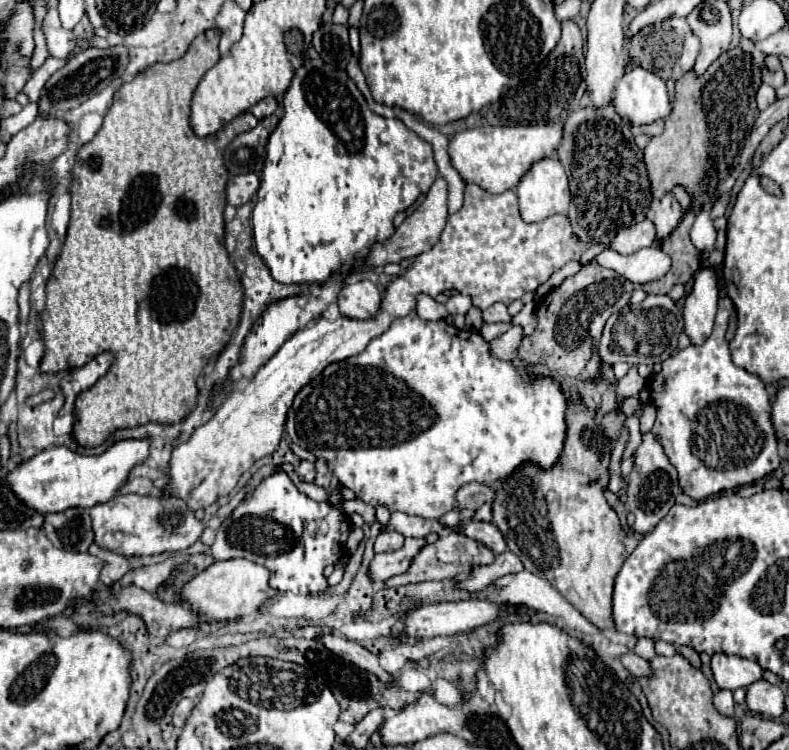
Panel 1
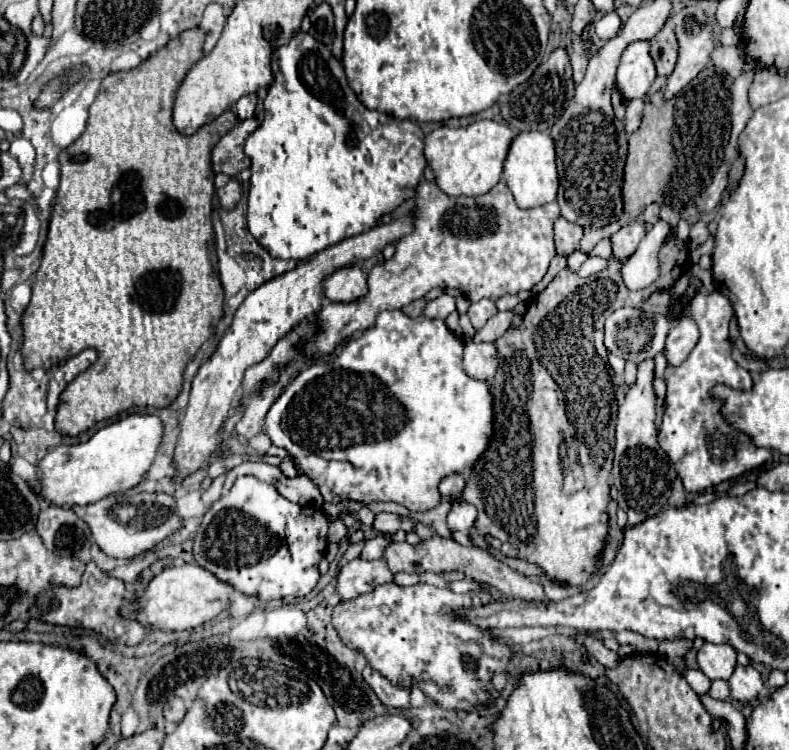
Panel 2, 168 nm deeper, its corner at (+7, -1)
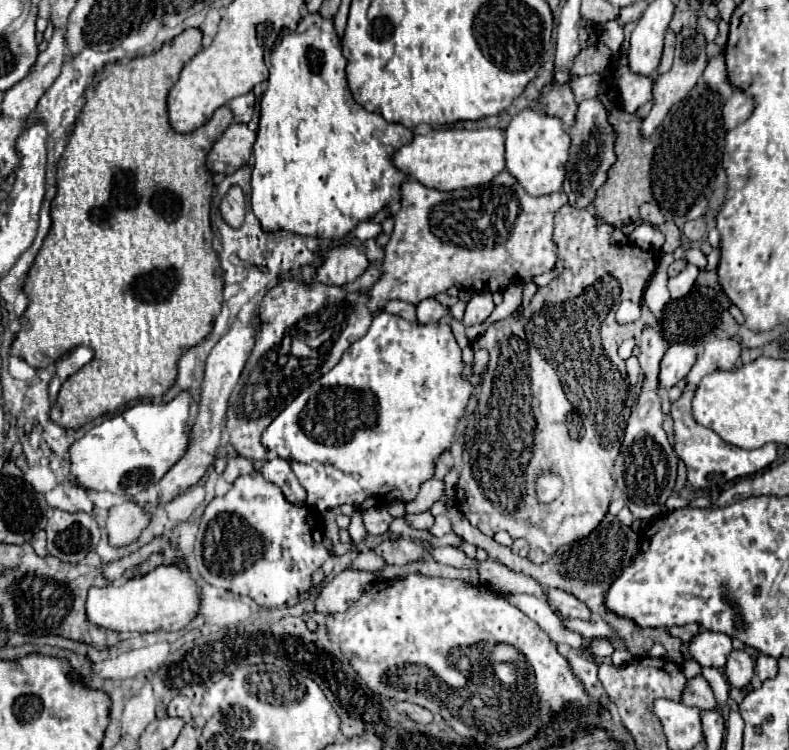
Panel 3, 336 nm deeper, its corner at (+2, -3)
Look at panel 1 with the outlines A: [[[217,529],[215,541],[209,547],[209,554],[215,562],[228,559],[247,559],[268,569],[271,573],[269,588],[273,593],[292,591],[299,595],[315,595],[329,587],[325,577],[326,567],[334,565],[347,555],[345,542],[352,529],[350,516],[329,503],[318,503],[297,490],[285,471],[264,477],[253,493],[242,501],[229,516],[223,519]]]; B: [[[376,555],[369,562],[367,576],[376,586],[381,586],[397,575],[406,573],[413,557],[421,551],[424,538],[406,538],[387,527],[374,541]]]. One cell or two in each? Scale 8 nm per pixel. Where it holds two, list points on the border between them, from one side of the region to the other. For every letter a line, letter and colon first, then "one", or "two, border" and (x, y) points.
A: one
B: two, border (405, 537), (399, 548), (376, 554)

